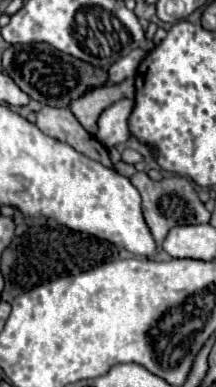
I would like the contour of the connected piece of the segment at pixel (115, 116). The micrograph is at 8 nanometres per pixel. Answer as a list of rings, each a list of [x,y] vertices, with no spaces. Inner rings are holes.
[[[119,100],[101,112],[101,116],[97,120],[95,138],[105,148],[113,148],[117,144],[123,144],[129,138],[127,118],[129,118],[131,110],[133,110],[133,100]]]

